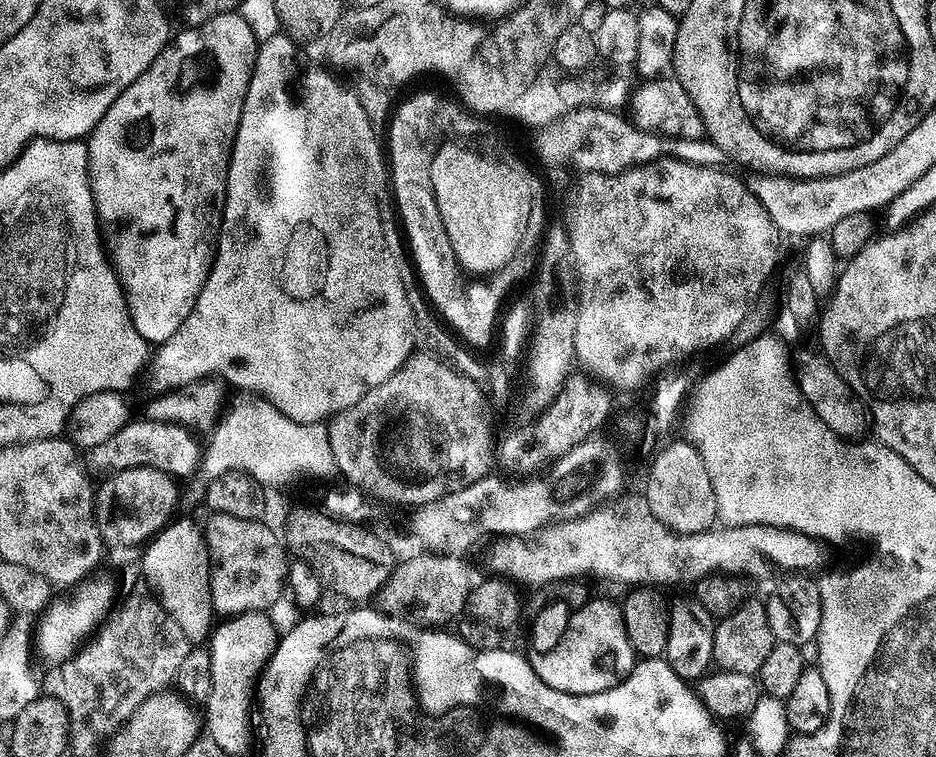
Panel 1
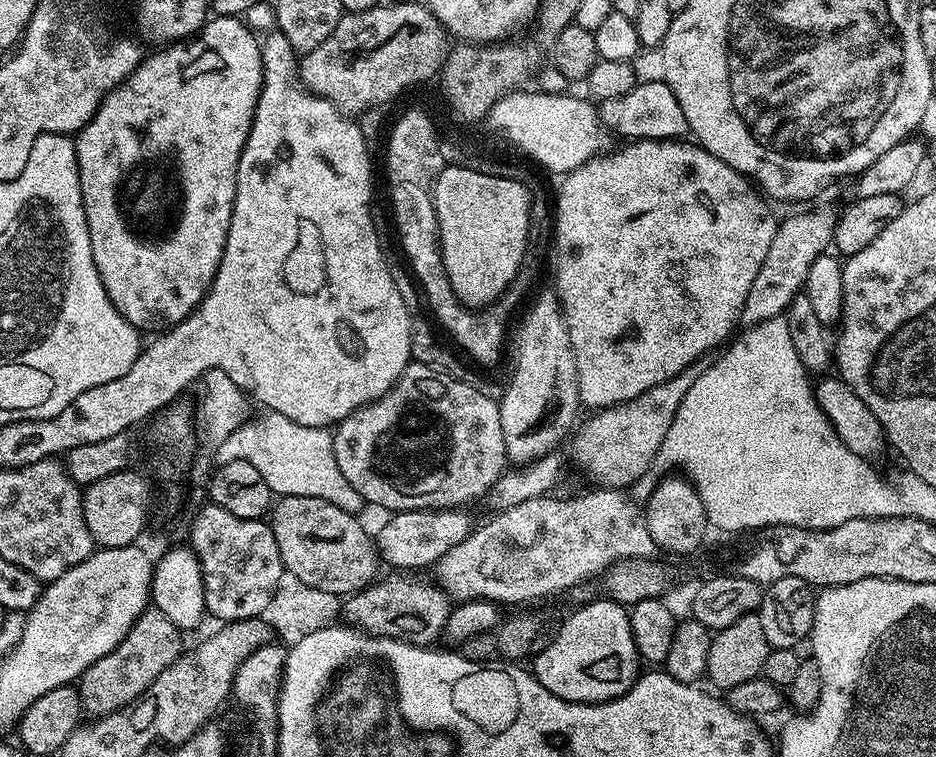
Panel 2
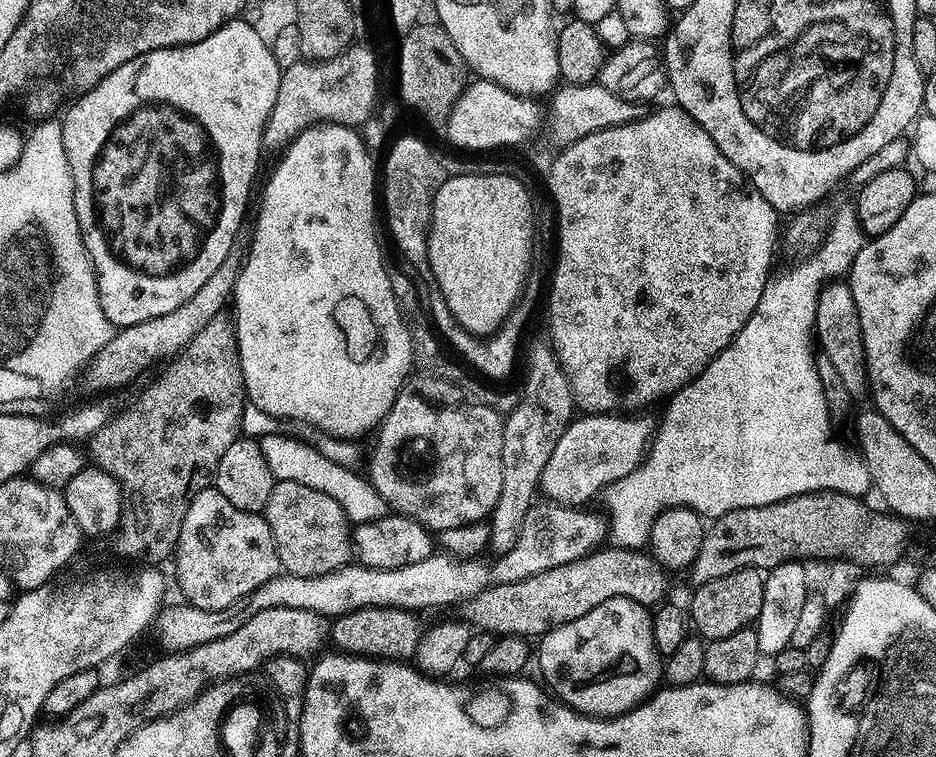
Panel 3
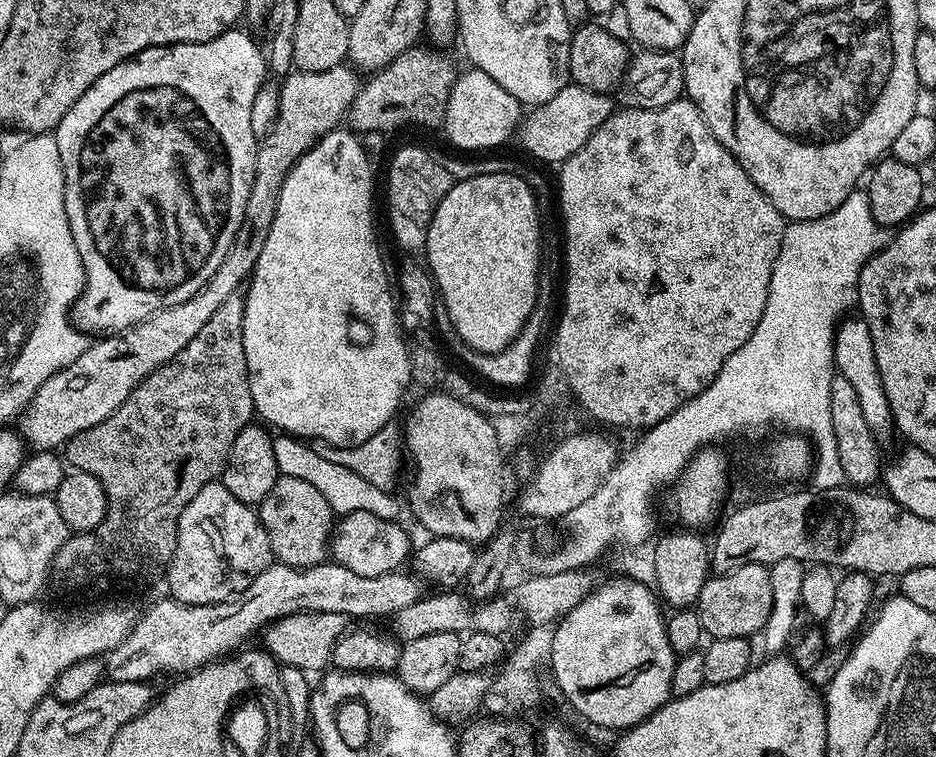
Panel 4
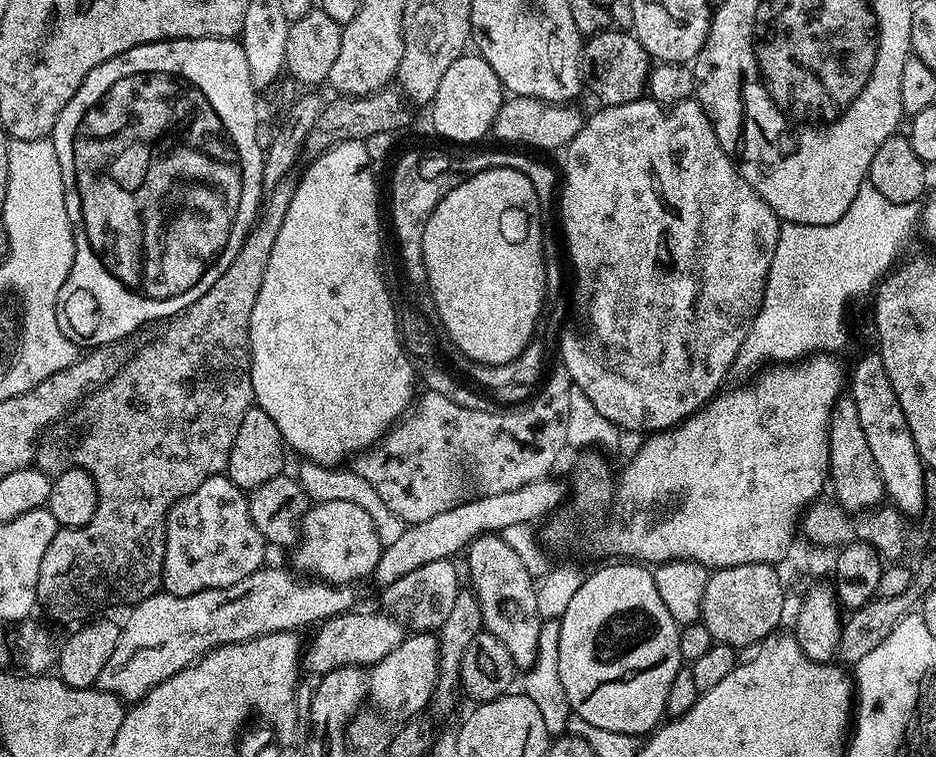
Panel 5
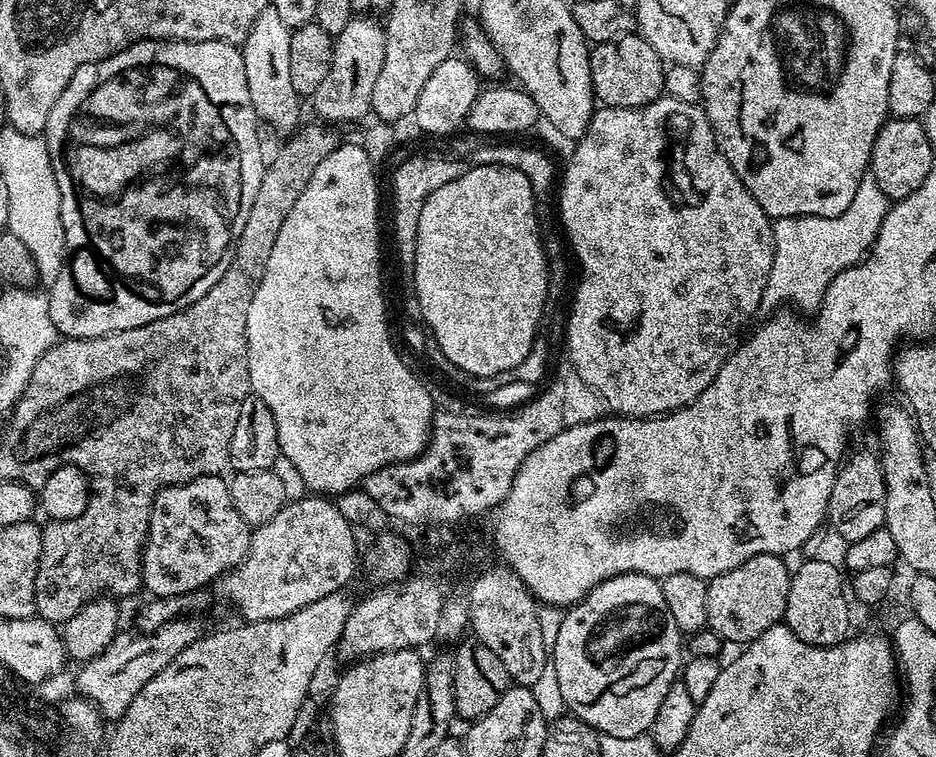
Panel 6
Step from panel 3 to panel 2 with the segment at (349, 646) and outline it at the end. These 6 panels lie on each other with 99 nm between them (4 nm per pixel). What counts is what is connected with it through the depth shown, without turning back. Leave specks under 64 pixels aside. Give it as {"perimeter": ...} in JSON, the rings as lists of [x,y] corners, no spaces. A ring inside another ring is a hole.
{"perimeter":[[[420,574],[392,575],[396,576],[377,579],[362,591],[347,597],[343,601],[343,623],[369,634],[389,636],[411,644],[435,645],[444,635],[453,601],[435,579],[423,580]]]}

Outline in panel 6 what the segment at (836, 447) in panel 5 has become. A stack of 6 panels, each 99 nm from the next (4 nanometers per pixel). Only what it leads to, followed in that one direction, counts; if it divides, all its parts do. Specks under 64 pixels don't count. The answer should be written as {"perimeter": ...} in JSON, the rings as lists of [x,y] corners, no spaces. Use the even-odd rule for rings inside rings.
{"perimeter":[[[856,452],[841,463],[836,472],[834,482],[828,489],[827,523],[844,539],[853,544],[858,538],[866,538],[866,534],[874,534],[874,530],[885,527],[886,486],[879,459],[868,452]]]}

